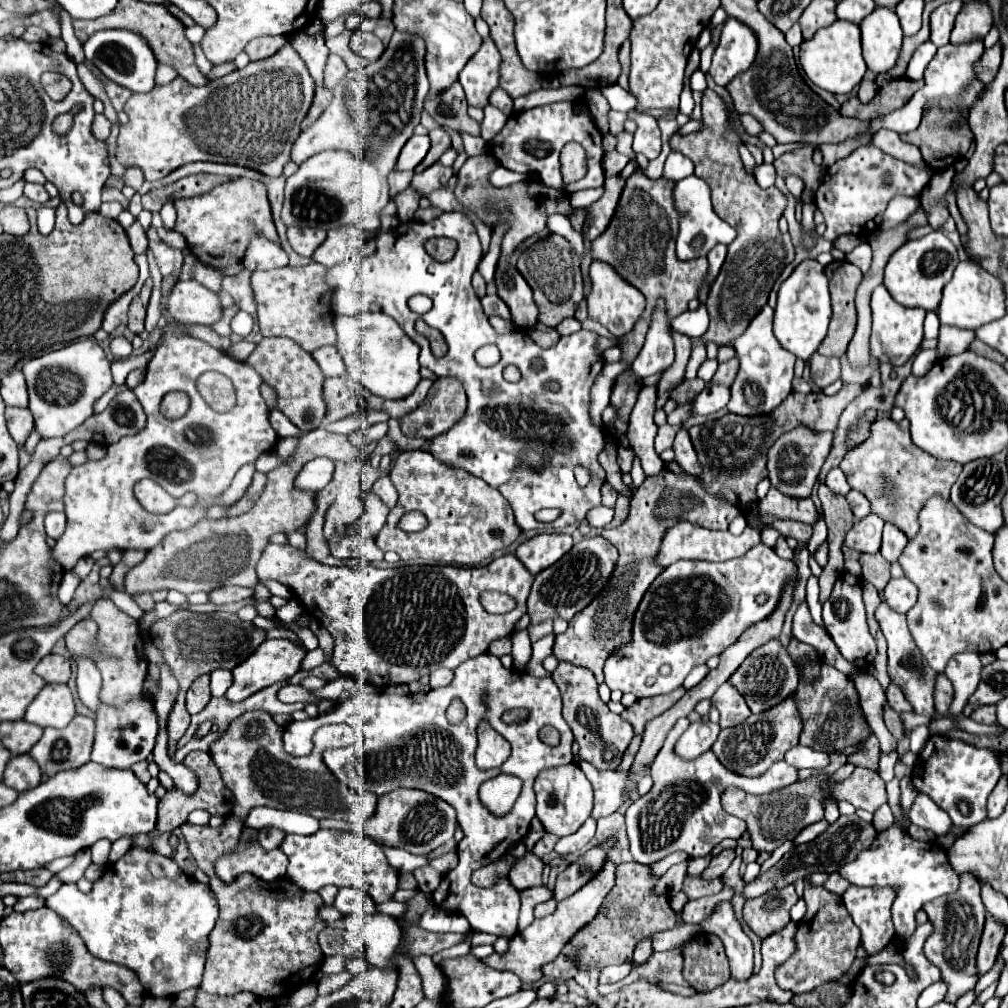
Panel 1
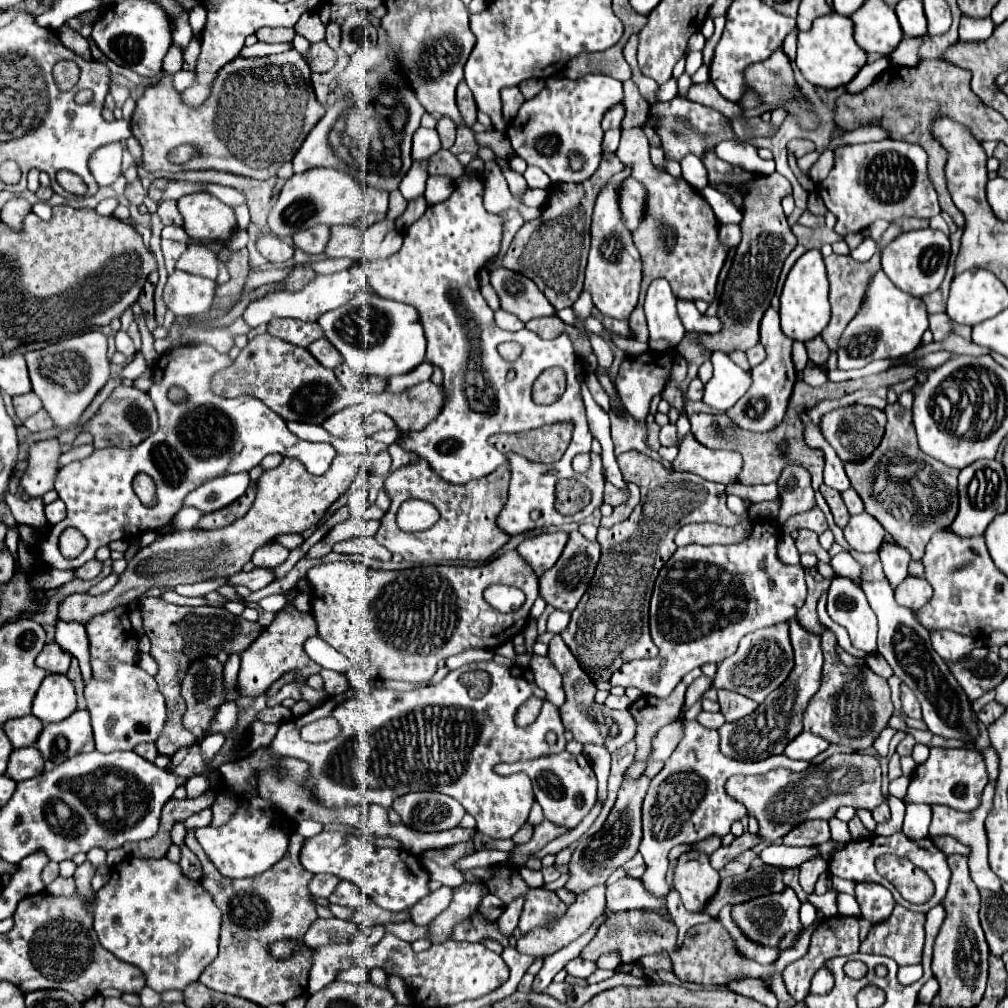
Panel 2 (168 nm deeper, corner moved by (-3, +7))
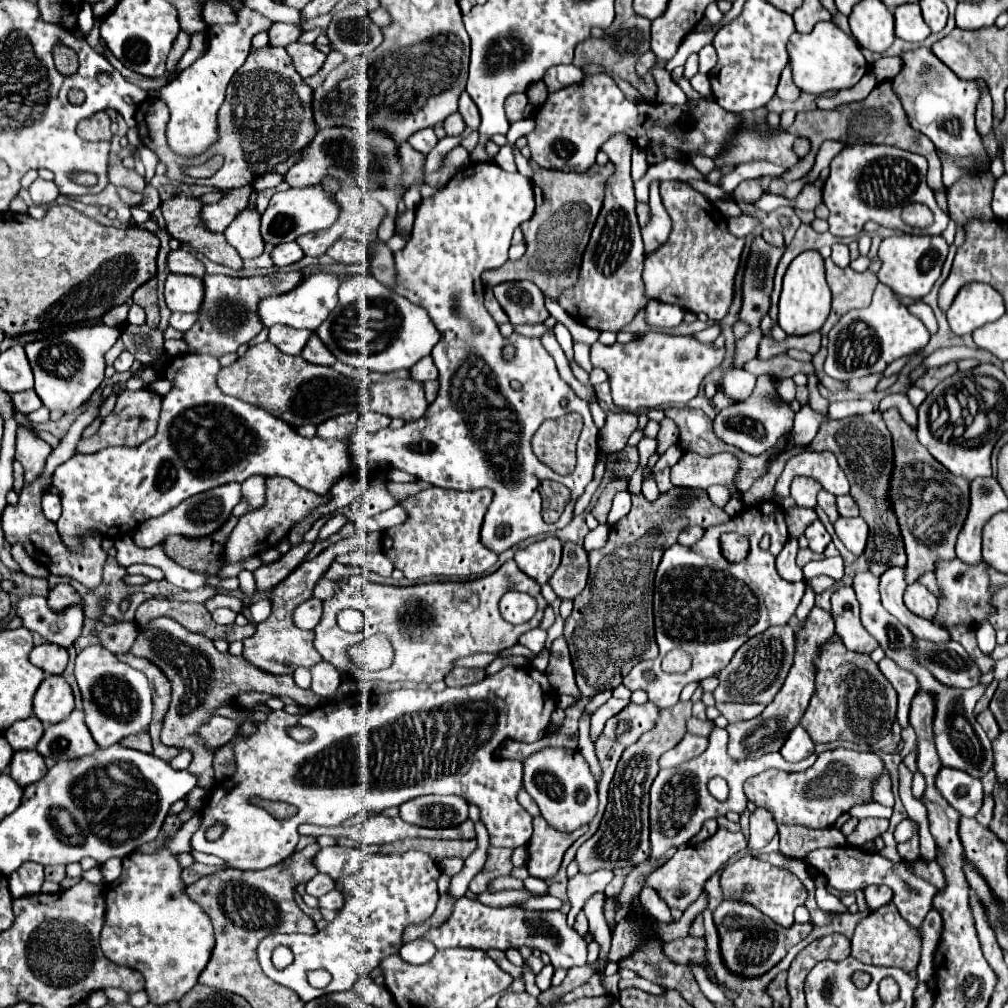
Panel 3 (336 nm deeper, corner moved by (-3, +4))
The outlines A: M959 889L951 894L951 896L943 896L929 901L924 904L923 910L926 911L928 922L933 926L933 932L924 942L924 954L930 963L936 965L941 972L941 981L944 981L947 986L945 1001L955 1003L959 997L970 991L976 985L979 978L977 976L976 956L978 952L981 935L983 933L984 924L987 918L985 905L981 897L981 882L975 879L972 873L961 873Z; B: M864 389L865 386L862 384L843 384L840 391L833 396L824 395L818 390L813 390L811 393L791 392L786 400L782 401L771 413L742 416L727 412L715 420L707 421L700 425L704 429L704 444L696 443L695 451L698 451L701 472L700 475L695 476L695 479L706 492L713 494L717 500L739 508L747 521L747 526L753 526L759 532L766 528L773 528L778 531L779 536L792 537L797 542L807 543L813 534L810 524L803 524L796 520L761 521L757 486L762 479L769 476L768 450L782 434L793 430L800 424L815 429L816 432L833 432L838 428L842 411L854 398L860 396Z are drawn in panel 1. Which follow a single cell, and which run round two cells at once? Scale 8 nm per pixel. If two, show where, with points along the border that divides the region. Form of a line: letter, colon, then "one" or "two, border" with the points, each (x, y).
A: one
B: one

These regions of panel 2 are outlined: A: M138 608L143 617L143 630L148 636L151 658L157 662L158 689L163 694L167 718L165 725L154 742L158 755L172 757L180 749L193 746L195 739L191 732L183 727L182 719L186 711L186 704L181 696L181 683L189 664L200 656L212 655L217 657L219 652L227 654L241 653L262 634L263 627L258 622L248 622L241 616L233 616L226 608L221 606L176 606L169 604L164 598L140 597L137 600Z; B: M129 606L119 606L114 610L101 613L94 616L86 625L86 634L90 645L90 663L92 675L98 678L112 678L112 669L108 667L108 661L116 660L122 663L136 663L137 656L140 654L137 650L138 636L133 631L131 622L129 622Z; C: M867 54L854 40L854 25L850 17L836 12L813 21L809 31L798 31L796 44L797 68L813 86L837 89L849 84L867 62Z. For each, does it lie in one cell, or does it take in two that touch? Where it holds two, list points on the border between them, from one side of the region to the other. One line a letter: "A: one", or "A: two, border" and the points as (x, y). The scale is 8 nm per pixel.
A: one
B: one
C: one

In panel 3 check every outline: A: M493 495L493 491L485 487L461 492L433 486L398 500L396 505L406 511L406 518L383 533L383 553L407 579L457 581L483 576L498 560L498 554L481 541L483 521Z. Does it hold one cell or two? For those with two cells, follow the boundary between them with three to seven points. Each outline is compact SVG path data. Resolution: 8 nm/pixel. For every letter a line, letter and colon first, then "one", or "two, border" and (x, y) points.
A: one

